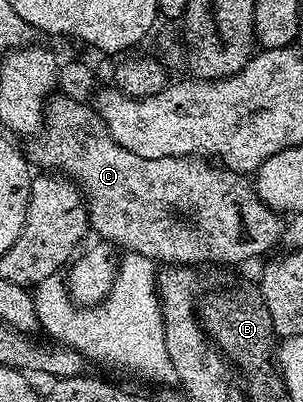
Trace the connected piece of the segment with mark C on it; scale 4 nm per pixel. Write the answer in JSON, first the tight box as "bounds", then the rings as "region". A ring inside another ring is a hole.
{"bounds":[27,95,282,267],"region":[[[53,95],[46,104],[44,115],[43,132],[34,136],[30,140],[34,141],[27,148],[28,160],[38,170],[56,171],[77,182],[89,212],[89,228],[94,234],[98,233],[97,237],[102,242],[169,267],[201,267],[204,261],[237,265],[240,261],[249,261],[252,257],[271,252],[277,241],[279,245],[282,240],[282,214],[261,201],[254,182],[248,176],[217,163],[208,165],[209,161],[201,155],[157,159],[135,155],[112,138],[108,123],[89,103]],[[176,213],[189,217],[189,221],[176,221],[173,218]]]}

